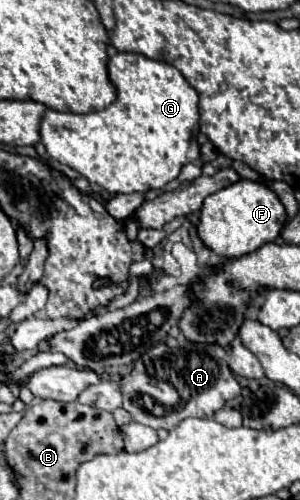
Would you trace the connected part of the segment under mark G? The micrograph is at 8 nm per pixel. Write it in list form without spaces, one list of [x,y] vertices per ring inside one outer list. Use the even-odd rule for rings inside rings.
[[[117,52],[109,58],[107,72],[109,80],[117,90],[115,102],[103,110],[89,114],[47,110],[41,118],[41,144],[53,160],[77,170],[91,184],[99,184],[109,194],[129,194],[165,188],[167,182],[179,176],[185,164],[199,160],[199,96],[175,66],[145,58],[143,54]]]

